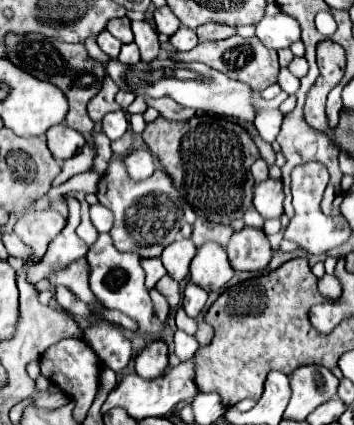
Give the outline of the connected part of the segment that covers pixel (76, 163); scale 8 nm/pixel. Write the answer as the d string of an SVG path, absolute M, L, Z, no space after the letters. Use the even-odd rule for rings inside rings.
M85 145L85 147L79 151L79 155L71 157L71 159L67 159L67 161L63 163L61 173L53 179L53 185L57 187L57 185L65 183L67 179L71 179L73 175L79 175L79 173L89 171L89 169L93 167L93 159L95 159L95 151L93 151L93 147L91 147L91 145Z

